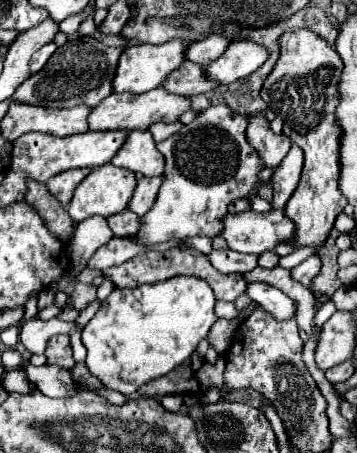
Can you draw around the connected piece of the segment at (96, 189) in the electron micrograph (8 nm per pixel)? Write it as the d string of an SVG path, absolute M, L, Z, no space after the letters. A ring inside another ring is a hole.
M103 164L99 168L93 168L83 180L81 184L75 188L73 198L69 202L69 216L73 218L73 222L81 222L83 218L89 218L93 214L99 214L103 218L109 218L113 214L119 214L127 208L127 202L131 200L131 194L135 190L135 174L131 170L125 168L117 168L113 164ZM85 214L85 216L79 216Z

